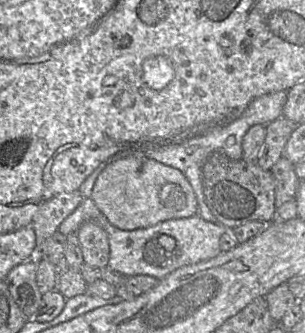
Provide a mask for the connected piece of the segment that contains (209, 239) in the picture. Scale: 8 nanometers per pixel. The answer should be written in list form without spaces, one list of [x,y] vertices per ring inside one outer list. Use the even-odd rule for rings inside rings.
[[[83,199],[76,210],[59,226],[58,231],[66,237],[76,233],[84,222],[93,222],[107,233],[110,255],[107,267],[123,276],[148,275],[161,280],[176,269],[206,261],[221,253],[220,238],[228,228],[205,221],[198,215],[188,218],[171,219],[152,227],[135,230],[121,230],[110,224],[91,199]],[[159,236],[170,236],[175,240],[175,247],[160,242]]]

